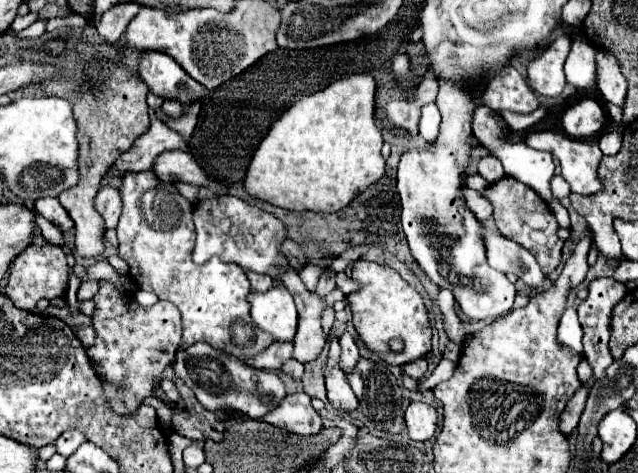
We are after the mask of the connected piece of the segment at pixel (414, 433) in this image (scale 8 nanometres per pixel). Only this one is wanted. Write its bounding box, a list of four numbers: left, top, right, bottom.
[406,401,438,441]

